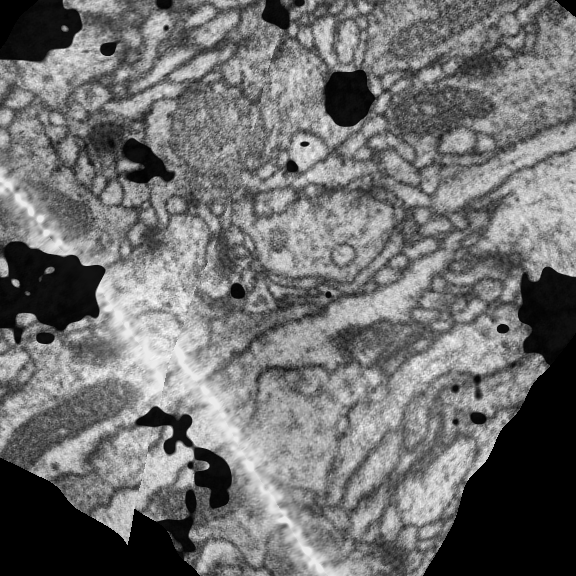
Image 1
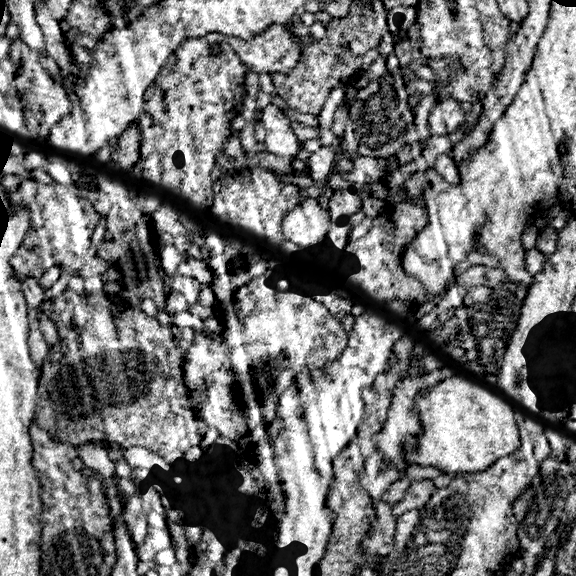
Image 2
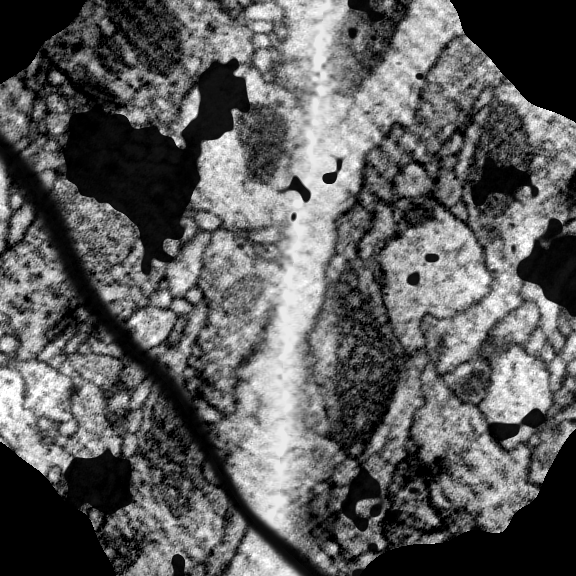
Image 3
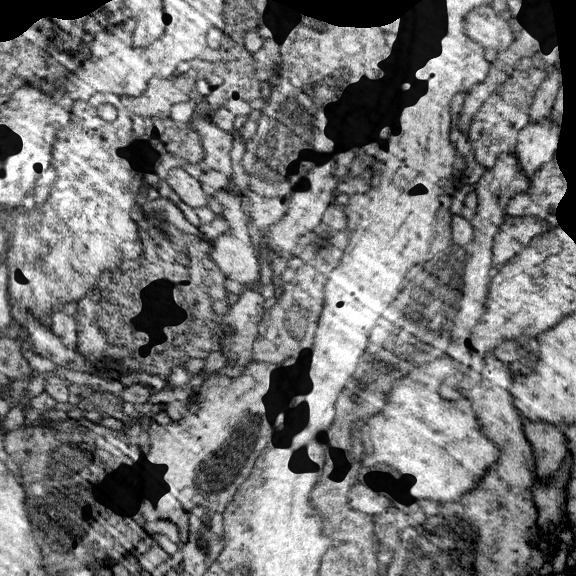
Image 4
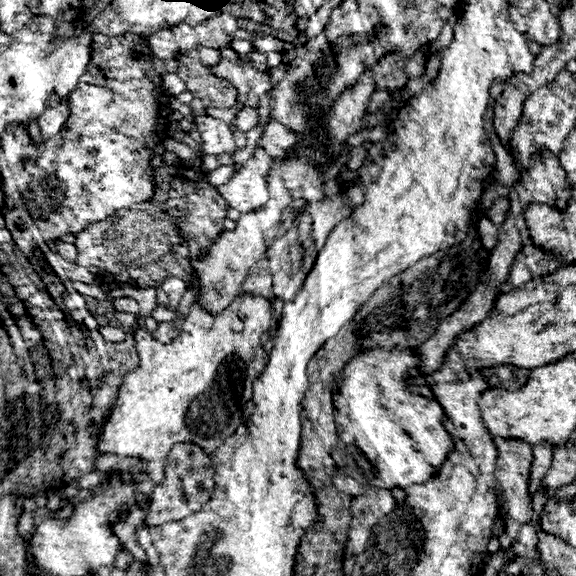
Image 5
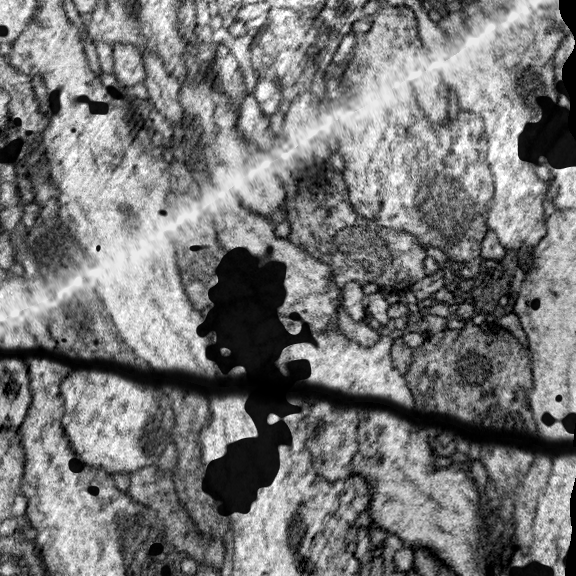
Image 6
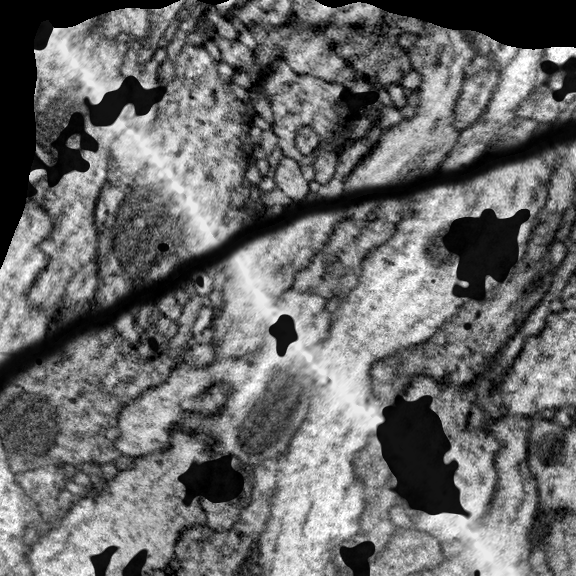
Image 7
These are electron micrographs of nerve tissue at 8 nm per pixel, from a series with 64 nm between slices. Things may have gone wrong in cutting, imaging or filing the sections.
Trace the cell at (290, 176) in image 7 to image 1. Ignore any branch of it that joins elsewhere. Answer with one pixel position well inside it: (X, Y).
(348, 40)

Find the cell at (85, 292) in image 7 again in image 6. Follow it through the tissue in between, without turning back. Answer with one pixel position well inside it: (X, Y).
(489, 249)

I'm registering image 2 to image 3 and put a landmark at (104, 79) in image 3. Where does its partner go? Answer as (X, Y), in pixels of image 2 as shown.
(113, 314)

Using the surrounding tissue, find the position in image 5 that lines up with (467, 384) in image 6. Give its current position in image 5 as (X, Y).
(52, 375)

